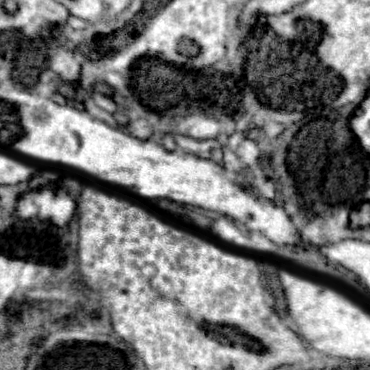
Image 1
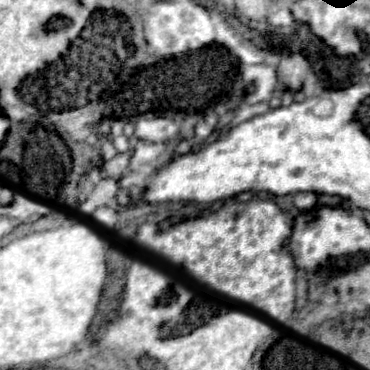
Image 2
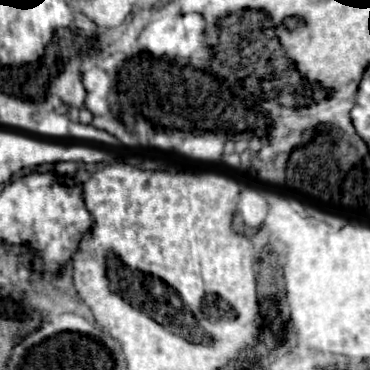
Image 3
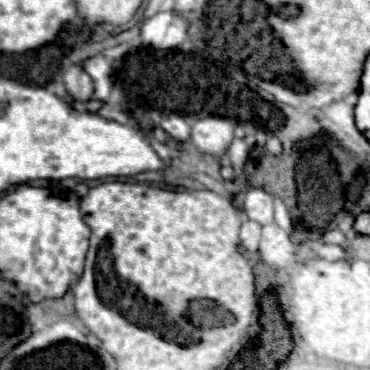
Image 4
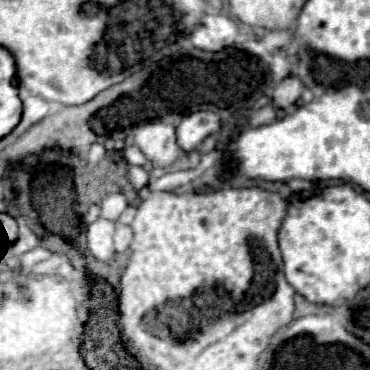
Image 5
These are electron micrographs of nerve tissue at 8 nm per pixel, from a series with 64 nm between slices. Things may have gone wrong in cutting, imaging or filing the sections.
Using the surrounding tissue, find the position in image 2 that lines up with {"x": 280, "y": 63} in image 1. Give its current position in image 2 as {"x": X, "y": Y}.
{"x": 77, "y": 63}

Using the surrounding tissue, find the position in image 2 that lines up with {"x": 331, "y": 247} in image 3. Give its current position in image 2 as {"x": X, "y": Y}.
{"x": 53, "y": 259}

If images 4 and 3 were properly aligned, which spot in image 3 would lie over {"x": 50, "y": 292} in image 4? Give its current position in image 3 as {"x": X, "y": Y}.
{"x": 51, "y": 280}

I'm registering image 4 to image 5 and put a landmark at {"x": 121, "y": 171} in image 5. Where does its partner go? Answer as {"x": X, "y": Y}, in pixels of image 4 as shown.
{"x": 251, "y": 173}

